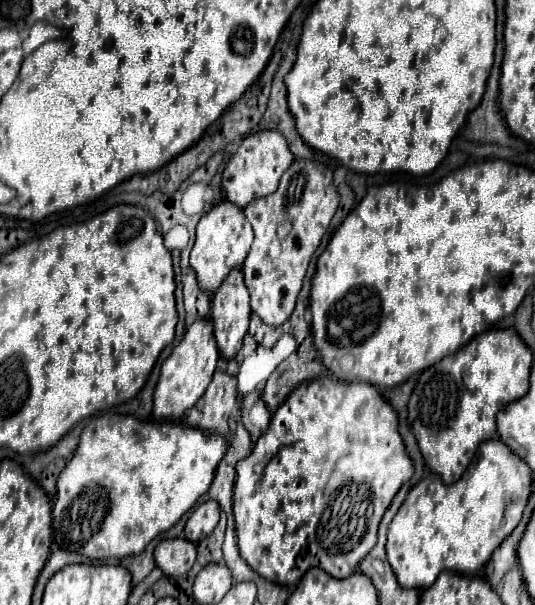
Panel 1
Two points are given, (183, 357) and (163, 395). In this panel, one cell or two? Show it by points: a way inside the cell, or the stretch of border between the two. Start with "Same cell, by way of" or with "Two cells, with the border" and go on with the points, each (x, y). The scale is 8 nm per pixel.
Same cell, by way of (177, 377)

